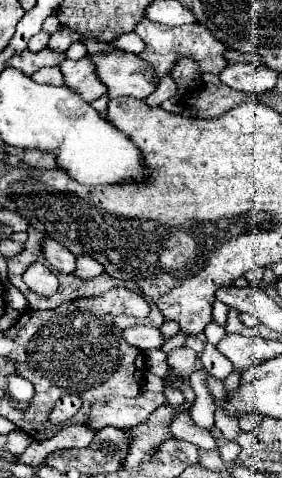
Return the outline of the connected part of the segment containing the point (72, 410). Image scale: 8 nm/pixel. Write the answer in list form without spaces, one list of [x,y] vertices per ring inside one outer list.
[[[64,396],[56,406],[54,406],[54,410],[52,410],[52,414],[50,414],[50,420],[52,422],[64,422],[64,420],[68,420],[68,418],[72,418],[74,414],[76,414],[76,410],[80,408],[80,400],[78,398],[74,398],[74,396]]]

